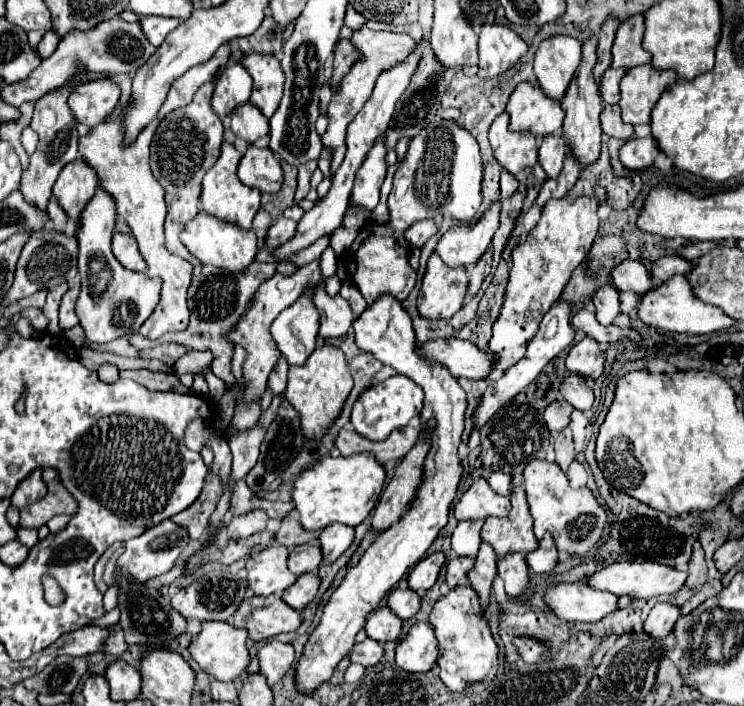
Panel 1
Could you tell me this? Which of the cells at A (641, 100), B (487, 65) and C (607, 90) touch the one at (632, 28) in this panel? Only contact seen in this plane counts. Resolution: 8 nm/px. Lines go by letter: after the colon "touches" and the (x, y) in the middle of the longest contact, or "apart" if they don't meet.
A: touches (639, 65)
B: apart
C: touches (620, 67)

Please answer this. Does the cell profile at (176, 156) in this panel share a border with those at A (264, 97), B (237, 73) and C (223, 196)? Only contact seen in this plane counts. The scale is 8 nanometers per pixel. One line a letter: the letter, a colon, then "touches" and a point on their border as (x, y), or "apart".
A: apart
B: touches (211, 105)
C: touches (205, 173)

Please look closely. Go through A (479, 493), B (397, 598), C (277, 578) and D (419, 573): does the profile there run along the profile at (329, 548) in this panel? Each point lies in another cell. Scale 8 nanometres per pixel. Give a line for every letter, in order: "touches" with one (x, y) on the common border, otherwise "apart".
A: apart
B: apart
C: apart
D: apart

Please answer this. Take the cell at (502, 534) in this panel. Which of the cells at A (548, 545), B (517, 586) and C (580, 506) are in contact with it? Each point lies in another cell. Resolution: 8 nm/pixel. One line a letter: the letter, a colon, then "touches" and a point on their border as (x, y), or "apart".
A: touches (534, 550)
B: touches (512, 553)
C: touches (530, 515)

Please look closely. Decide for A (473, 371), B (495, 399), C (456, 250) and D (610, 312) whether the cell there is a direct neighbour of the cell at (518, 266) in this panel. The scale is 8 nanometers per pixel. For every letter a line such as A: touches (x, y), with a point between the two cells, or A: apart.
A: touches (494, 357)
B: touches (533, 335)
C: apart
D: apart

